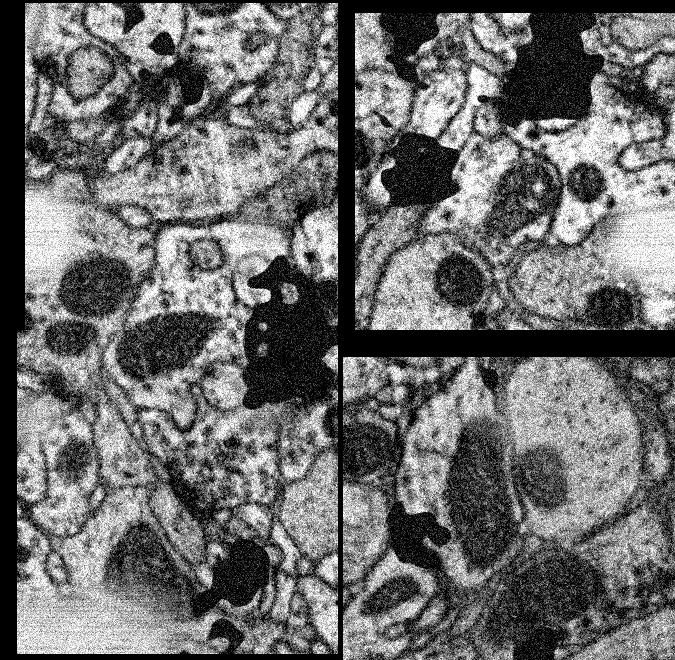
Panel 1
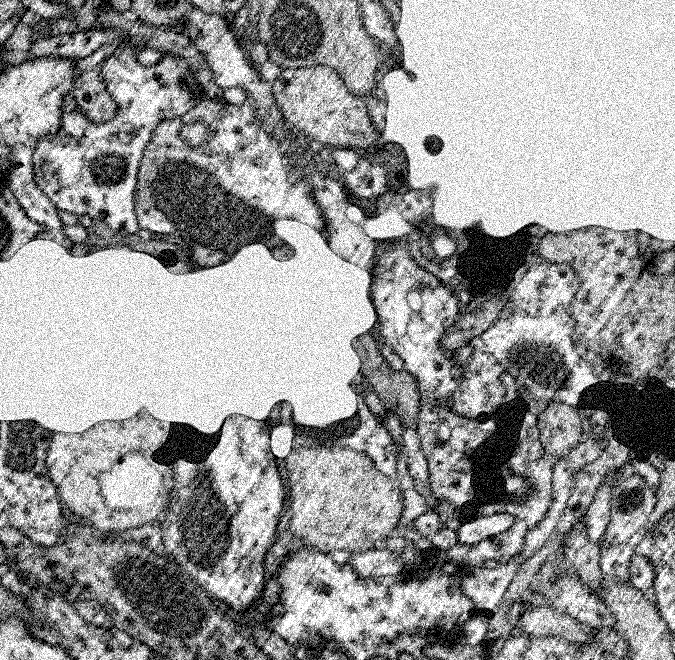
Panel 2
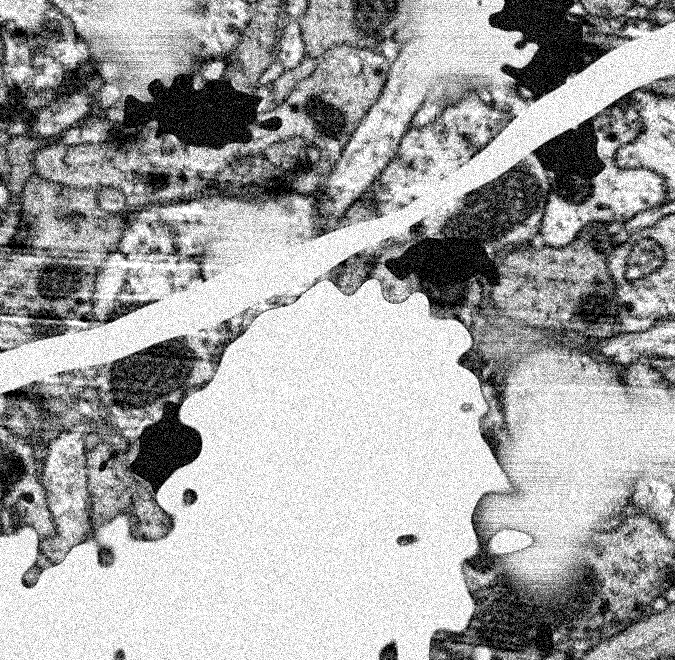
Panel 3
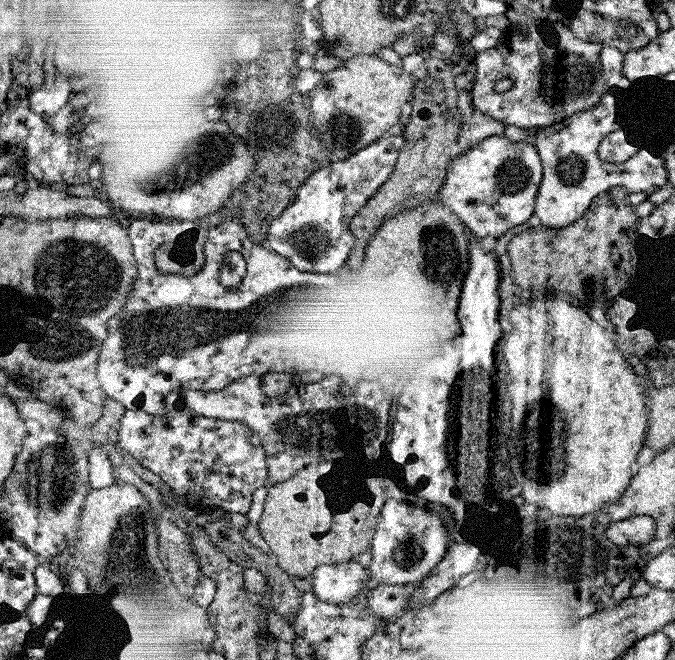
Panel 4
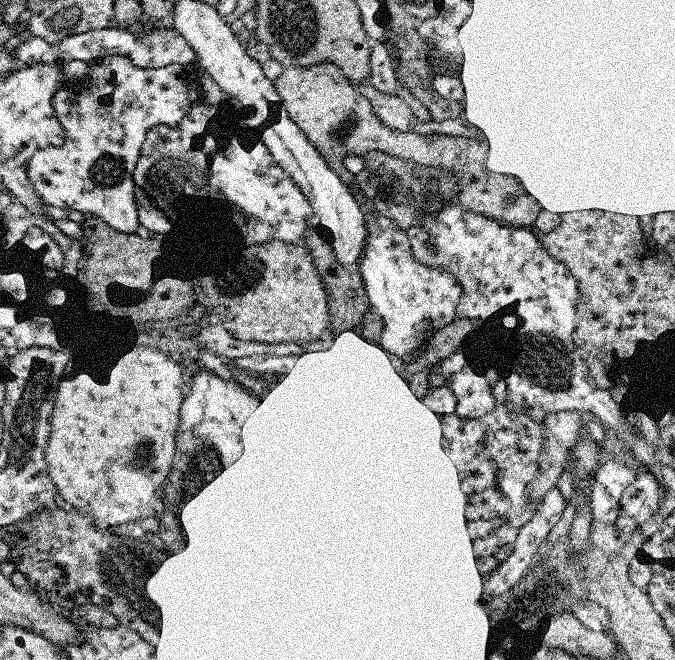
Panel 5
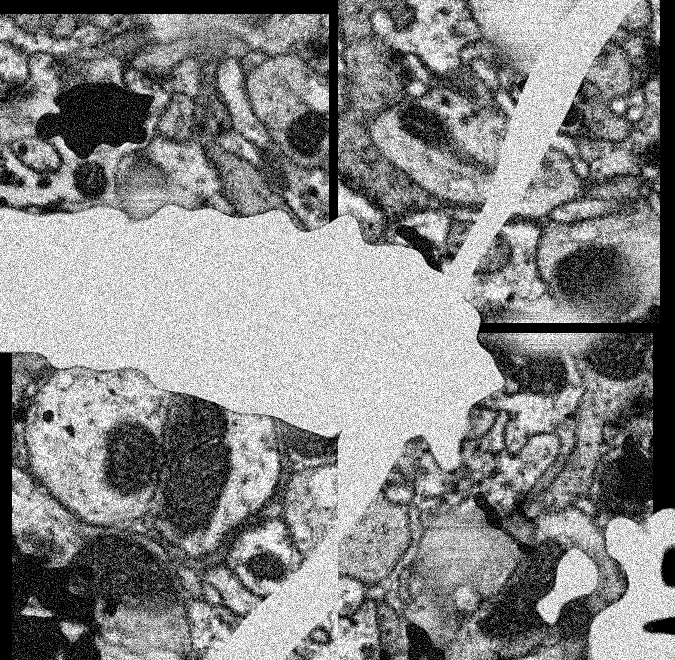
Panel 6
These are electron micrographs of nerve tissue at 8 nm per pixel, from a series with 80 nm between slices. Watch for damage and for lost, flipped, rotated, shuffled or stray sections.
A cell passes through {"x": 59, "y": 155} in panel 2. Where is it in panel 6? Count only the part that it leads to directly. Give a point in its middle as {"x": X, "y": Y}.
{"x": 86, "y": 186}

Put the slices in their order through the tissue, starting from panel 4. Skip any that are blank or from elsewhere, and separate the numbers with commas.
4, 6, 1, 3, 5, 2

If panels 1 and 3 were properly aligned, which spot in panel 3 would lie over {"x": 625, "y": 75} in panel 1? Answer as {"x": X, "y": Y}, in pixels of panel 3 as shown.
{"x": 599, "y": 44}

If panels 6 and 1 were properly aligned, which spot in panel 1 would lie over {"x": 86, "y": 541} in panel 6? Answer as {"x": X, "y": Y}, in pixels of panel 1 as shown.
{"x": 591, "y": 556}

